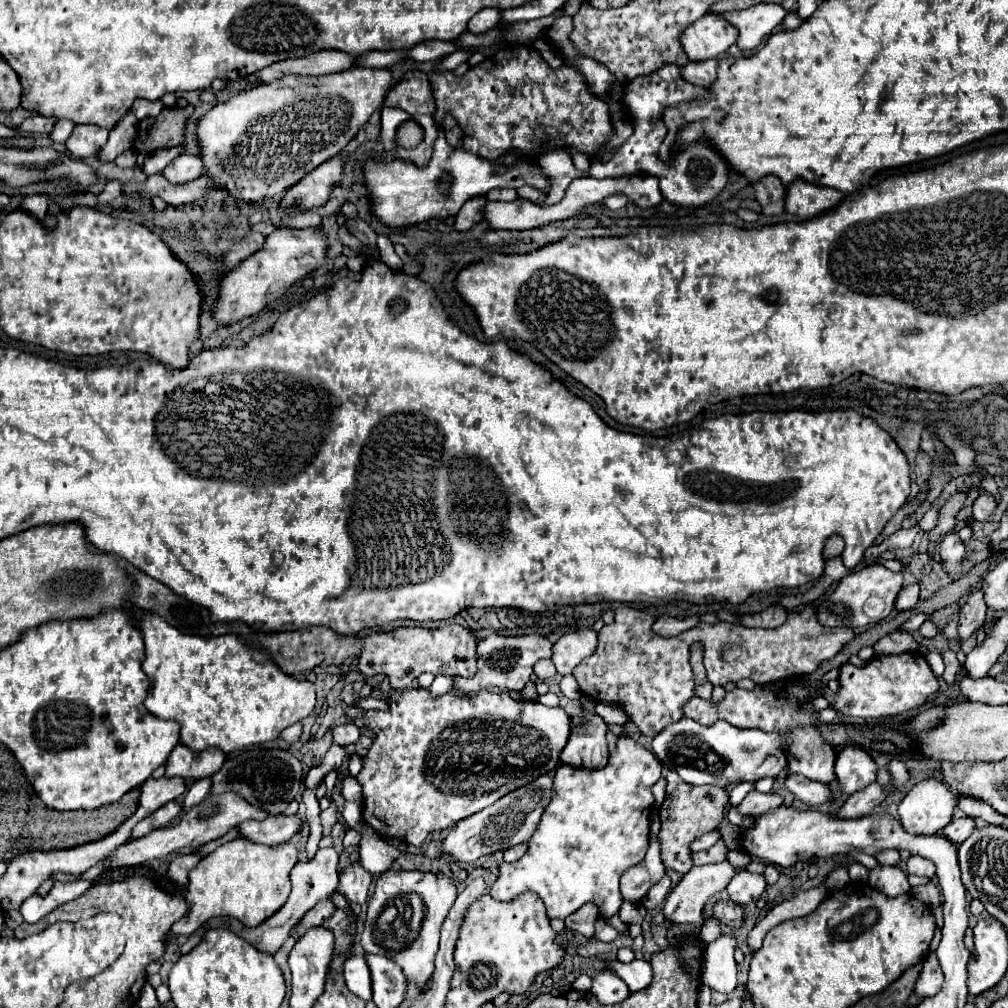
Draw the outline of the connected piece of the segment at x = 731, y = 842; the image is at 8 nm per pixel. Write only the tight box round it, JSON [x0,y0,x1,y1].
[719,802,742,851]

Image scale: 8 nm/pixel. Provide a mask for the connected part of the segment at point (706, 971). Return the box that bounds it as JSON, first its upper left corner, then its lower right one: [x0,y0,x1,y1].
[702,935,738,995]

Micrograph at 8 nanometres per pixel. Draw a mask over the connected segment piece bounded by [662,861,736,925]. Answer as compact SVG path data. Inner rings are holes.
M714 863L704 867L692 867L682 881L668 893L664 903L664 917L670 923L694 923L702 925L702 909L706 901L726 889L728 881L736 875L736 869L728 863Z

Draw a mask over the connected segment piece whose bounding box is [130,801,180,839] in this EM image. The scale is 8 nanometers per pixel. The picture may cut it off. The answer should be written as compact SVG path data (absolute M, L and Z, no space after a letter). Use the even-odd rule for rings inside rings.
M176 801L166 803L164 807L160 807L158 811L154 811L152 815L148 815L148 817L142 819L140 823L136 823L134 829L132 829L132 833L130 833L130 839L138 839L138 837L148 835L148 833L154 831L154 829L162 829L162 827L166 827L172 819L176 819L178 811L180 811L180 807L178 807Z

